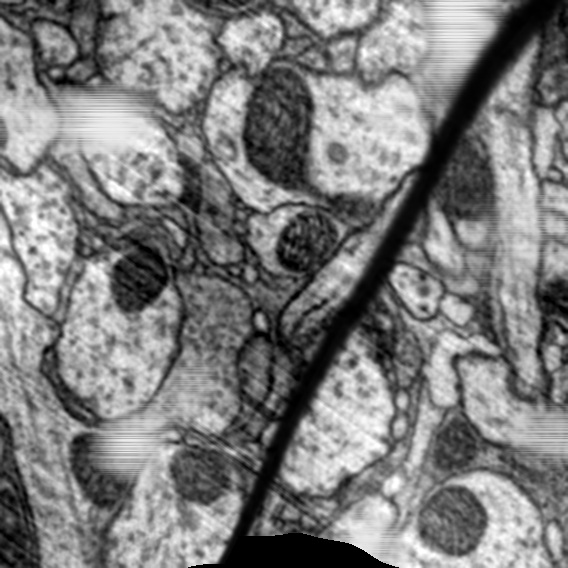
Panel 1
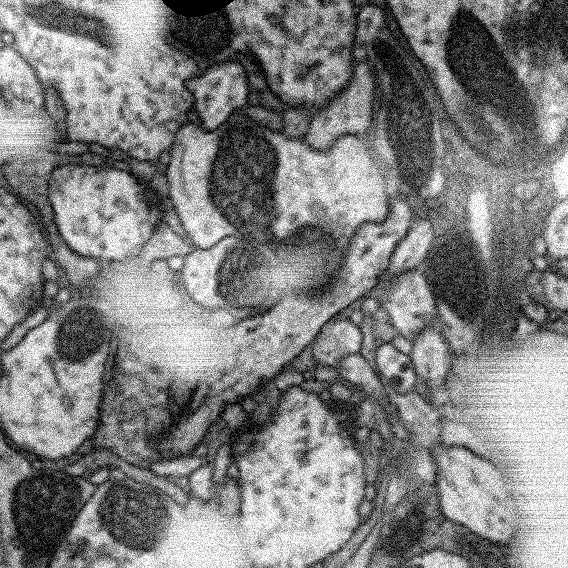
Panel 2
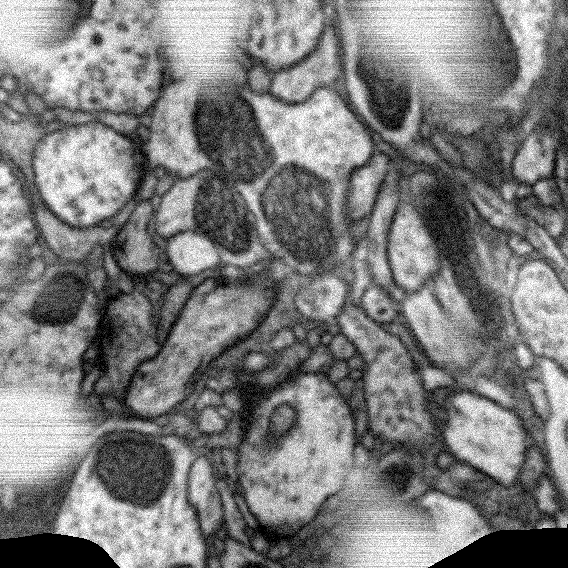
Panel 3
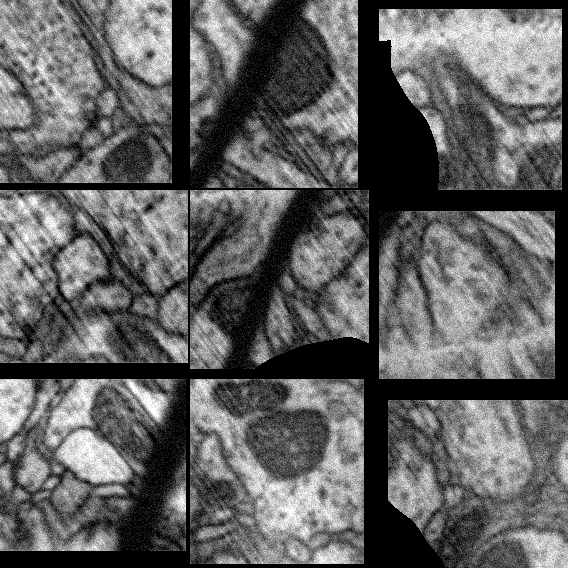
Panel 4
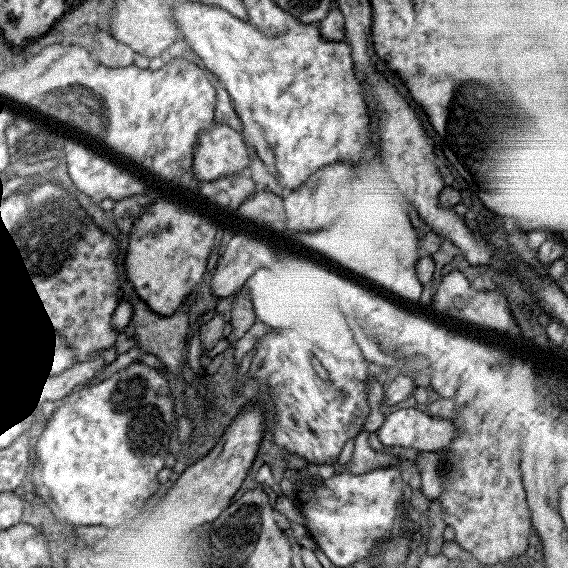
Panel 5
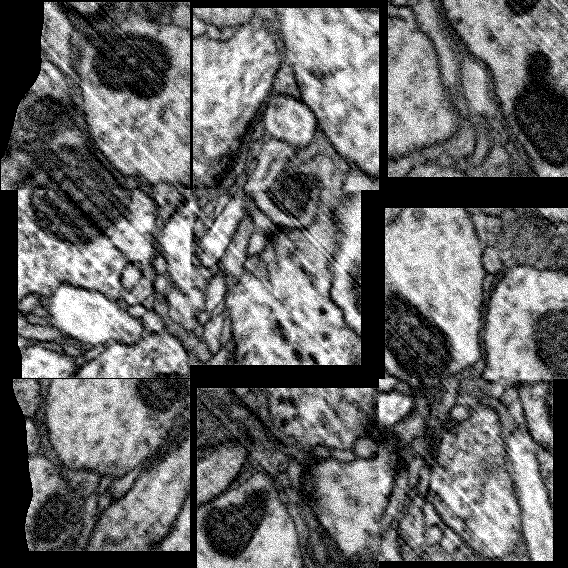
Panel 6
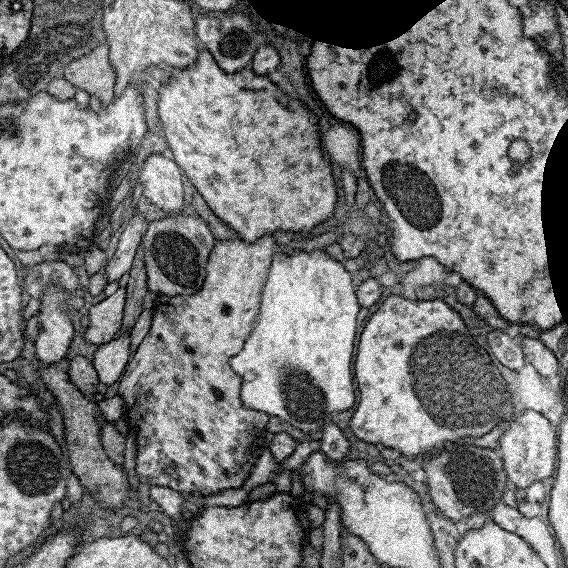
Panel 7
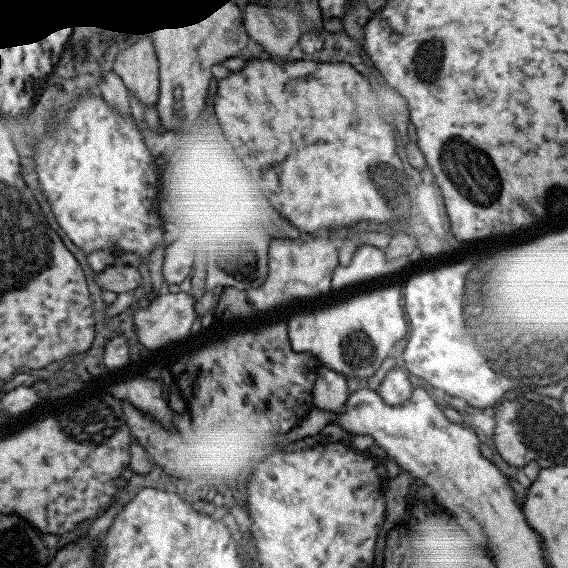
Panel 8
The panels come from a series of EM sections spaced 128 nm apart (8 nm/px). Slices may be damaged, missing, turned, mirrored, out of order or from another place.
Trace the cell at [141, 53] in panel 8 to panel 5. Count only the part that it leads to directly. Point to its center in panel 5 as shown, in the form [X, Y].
[143, 16]

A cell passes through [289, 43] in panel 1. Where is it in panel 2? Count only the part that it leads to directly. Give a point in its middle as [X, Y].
[266, 100]

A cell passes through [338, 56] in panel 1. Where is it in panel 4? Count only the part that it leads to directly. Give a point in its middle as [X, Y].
[146, 306]

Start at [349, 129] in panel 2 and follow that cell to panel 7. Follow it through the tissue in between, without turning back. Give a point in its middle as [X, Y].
[183, 401]

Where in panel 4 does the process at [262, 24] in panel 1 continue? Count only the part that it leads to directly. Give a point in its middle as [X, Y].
[83, 262]

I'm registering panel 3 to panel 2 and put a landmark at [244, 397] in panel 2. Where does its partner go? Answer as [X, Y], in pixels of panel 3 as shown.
[234, 340]

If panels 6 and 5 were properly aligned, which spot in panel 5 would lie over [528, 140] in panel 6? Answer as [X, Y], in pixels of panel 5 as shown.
[463, 178]

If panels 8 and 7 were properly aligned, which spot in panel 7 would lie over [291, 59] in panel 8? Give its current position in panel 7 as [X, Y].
[240, 82]

